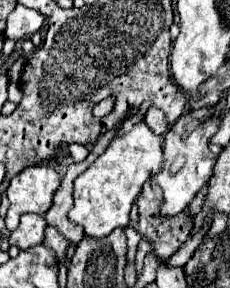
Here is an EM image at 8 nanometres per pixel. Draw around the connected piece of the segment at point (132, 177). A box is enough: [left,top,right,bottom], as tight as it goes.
[70,121,164,237]

